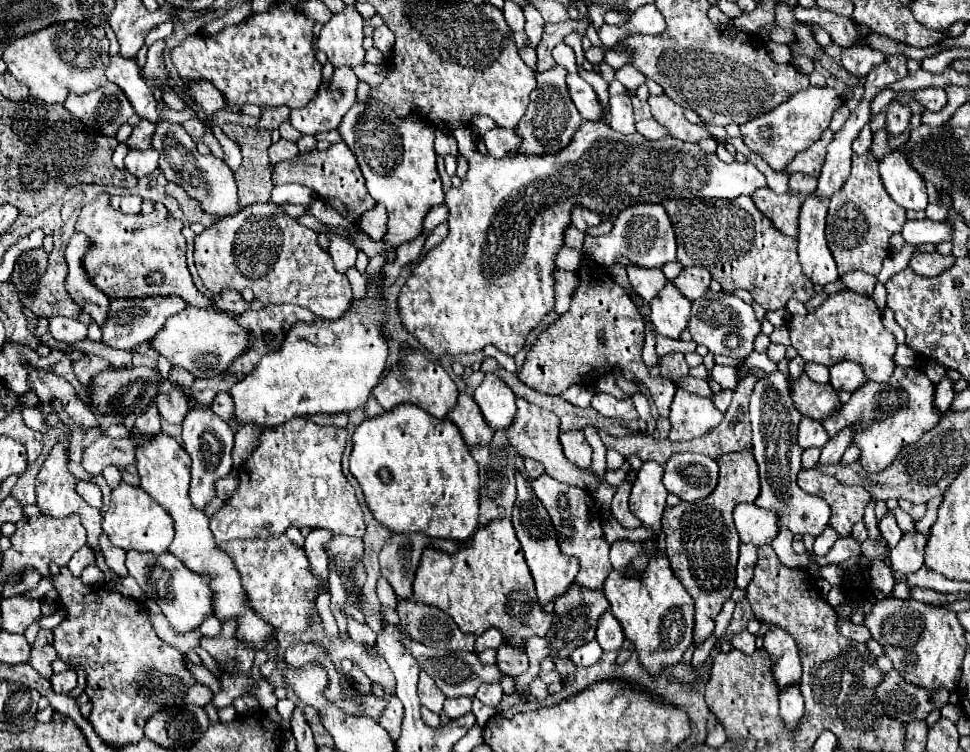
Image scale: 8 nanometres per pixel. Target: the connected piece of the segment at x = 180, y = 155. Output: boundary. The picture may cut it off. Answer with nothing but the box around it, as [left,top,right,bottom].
[152,124,240,218]

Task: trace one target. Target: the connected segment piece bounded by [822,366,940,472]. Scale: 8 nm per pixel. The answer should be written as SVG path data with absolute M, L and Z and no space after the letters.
M896 366L890 382L866 382L860 386L860 390L852 392L852 398L836 416L824 418L822 424L830 436L846 426L856 426L854 442L862 448L862 466L868 472L880 472L898 456L904 446L916 442L916 438L938 424L940 410L934 408L934 394L936 388L922 370Z

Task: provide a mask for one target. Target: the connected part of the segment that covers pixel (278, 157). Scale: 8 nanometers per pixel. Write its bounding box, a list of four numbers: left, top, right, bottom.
[268,140,298,164]

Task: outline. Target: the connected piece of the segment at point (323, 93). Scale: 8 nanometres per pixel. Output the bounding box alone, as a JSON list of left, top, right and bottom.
[290,68,358,134]

